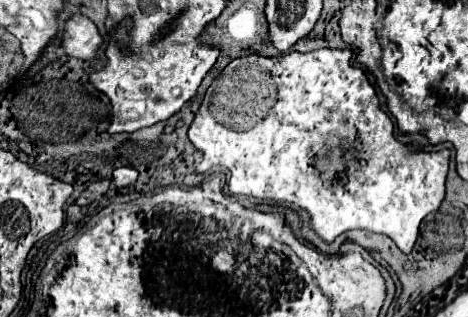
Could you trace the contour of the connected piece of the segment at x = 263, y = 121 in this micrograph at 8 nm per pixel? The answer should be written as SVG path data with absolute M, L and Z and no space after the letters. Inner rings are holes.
M319 48L313 52L293 50L273 58L249 54L231 60L207 88L203 104L189 128L189 140L203 154L203 160L197 166L199 174L213 166L225 166L231 172L233 194L301 206L311 216L311 230L329 244L339 234L361 228L389 236L401 252L409 254L419 236L423 218L435 212L445 200L449 150L425 152L395 138L393 120L381 110L375 86L367 80L365 68L353 62L353 52L349 48ZM351 144L357 152L345 152L345 160L349 162L347 180L335 186L323 182L313 168L313 158L321 148L325 152L337 146L349 150Z

